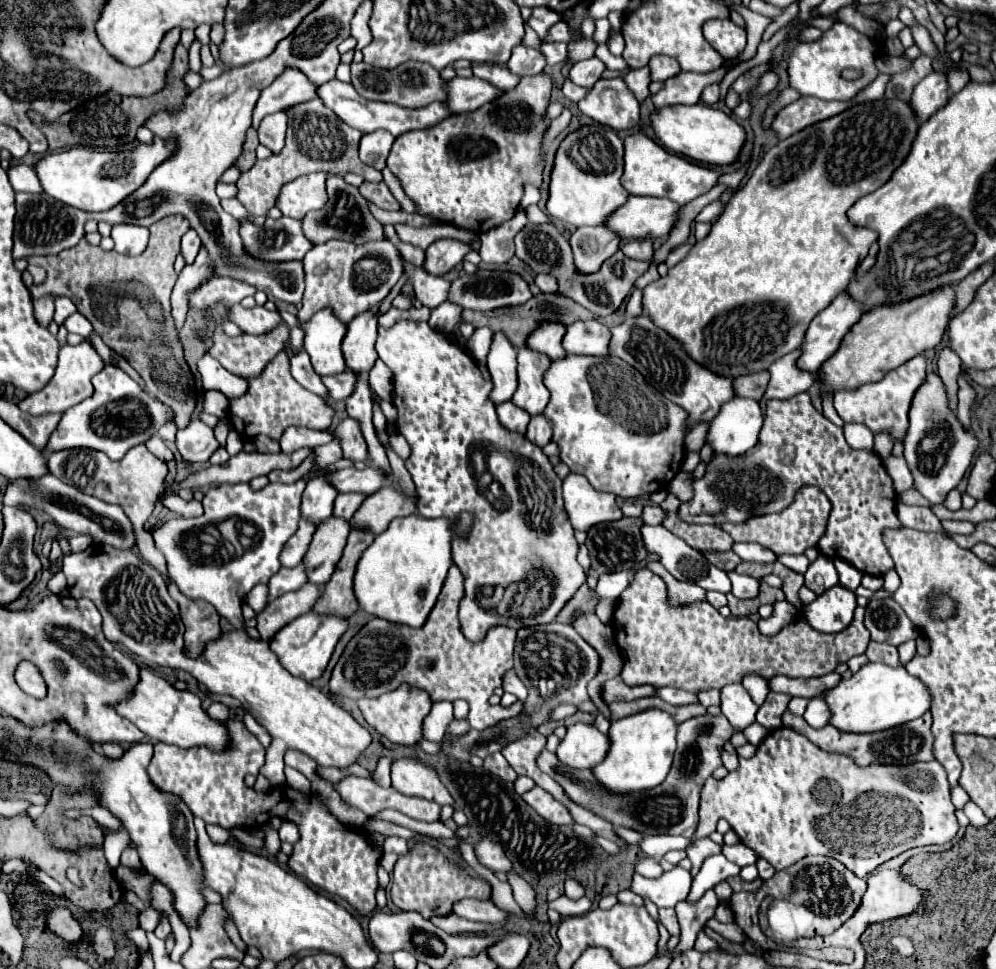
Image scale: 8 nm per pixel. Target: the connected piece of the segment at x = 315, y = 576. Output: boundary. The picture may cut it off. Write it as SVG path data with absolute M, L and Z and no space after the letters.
M332 516L318 524L314 542L310 544L310 550L304 558L306 566L310 566L308 570L310 582L322 586L330 580L330 574L334 572L338 560L342 558L348 534L350 534L350 522L344 518Z

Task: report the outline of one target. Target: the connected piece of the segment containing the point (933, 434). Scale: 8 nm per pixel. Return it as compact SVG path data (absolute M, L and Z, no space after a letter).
M928 374L926 382L918 388L910 408L910 428L904 438L904 456L914 476L914 486L920 494L938 504L938 498L946 498L952 488L958 486L968 470L978 440L972 432L964 430L956 414L948 408L944 384L938 374Z

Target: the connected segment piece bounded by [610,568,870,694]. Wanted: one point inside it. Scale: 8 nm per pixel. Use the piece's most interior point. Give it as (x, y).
(694, 648)

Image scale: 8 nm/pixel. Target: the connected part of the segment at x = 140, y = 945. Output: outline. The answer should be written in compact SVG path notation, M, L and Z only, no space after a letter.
M137 928L127 932L128 938L136 945L140 952L146 952L149 949L147 932Z

